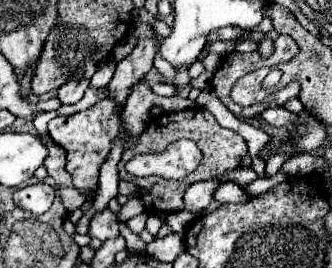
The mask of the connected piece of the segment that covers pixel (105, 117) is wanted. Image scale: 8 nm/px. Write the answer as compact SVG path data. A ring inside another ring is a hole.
M106 98L84 112L76 112L72 116L56 116L48 124L48 134L52 136L52 140L66 150L66 170L72 174L74 186L86 196L86 204L82 206L84 210L94 202L96 192L98 192L100 166L104 164L106 156L110 154L112 142L124 130L120 114L117 111L116 103Z

